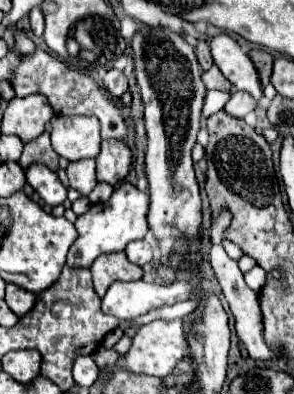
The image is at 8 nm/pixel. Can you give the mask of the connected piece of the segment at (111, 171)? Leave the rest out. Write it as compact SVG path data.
M102 140L102 150L96 158L96 176L98 182L120 184L130 172L132 152L122 140Z

